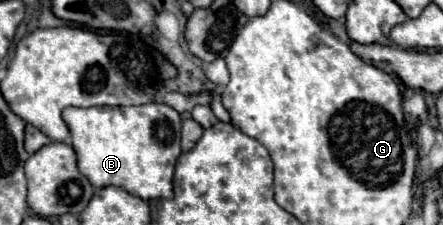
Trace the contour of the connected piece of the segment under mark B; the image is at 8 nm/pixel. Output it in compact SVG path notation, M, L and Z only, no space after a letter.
M168 104L140 106L96 106L96 108L66 108L64 122L72 134L80 172L92 180L94 188L118 186L142 200L172 198L174 164L180 156L182 118Z

